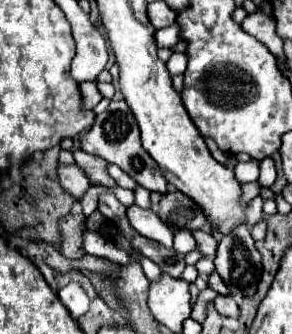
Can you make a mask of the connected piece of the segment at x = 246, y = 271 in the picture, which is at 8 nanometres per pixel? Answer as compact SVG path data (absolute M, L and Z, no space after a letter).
M257 196L246 207L244 211L244 223L234 227L228 235L222 237L222 241L218 243L218 251L216 251L216 257L214 257L214 265L216 265L216 271L218 275L224 279L226 287L230 289L230 293L236 293L236 291L242 291L246 297L248 295L254 295L256 293L256 287L258 287L258 281L260 281L260 275L262 275L262 265L260 265L260 253L254 245L254 239L250 237L250 227L254 227L260 219L263 217L263 203L262 197Z

